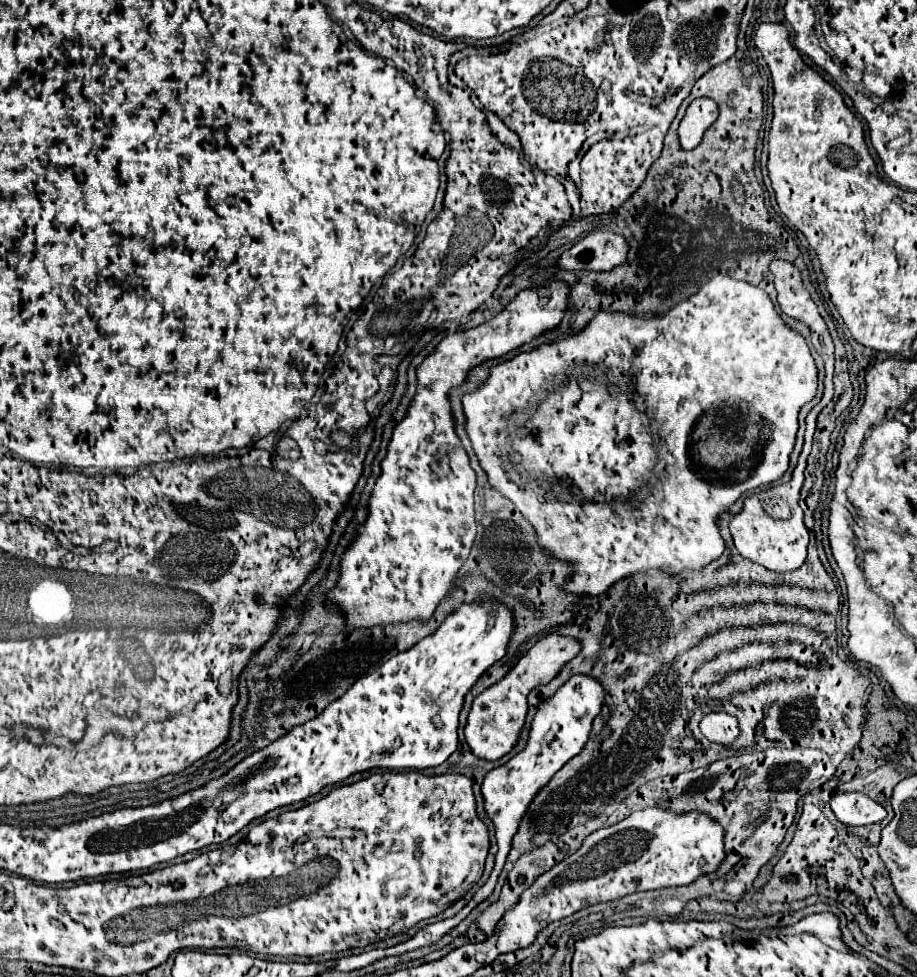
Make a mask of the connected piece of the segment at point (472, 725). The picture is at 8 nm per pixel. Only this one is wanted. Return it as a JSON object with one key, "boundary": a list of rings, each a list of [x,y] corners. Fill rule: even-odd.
{"boundary":[[[548,634],[542,640],[538,640],[512,668],[510,672],[496,684],[492,684],[490,688],[486,688],[482,694],[478,694],[472,702],[470,714],[468,714],[468,732],[466,732],[466,742],[472,748],[472,752],[478,758],[484,760],[498,760],[502,758],[506,752],[512,750],[512,746],[518,740],[520,728],[526,720],[526,696],[532,688],[536,688],[538,684],[548,684],[552,678],[556,678],[560,674],[560,670],[578,656],[582,644],[580,640],[572,638],[572,636],[560,636],[560,634]],[[484,738],[504,738],[504,748],[494,748],[494,744],[488,742]]]}

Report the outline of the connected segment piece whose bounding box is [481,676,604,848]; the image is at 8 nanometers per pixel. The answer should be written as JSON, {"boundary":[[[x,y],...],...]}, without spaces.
{"boundary":[[[572,676],[572,680],[564,684],[564,688],[558,688],[550,696],[550,700],[544,702],[544,716],[534,716],[526,748],[506,764],[485,775],[481,794],[484,798],[484,812],[494,822],[496,844],[500,844],[502,848],[510,848],[512,836],[516,834],[518,822],[522,820],[528,804],[570,758],[580,754],[592,730],[592,720],[598,716],[602,704],[604,688],[600,682],[590,676]]]}

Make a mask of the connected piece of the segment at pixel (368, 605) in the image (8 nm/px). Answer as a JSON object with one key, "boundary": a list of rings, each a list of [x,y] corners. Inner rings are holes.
{"boundary":[[[552,280],[546,286],[522,290],[496,318],[484,322],[470,330],[450,330],[434,348],[432,354],[416,368],[416,396],[408,406],[406,416],[394,426],[390,444],[386,448],[384,460],[380,460],[380,476],[376,478],[374,490],[368,500],[368,516],[364,524],[358,526],[352,544],[344,550],[340,558],[340,578],[332,590],[326,592],[326,600],[336,604],[344,618],[346,630],[370,628],[378,624],[410,622],[410,620],[430,620],[442,598],[452,590],[454,578],[462,564],[466,562],[470,548],[476,538],[474,522],[474,488],[476,478],[468,464],[468,456],[454,432],[454,420],[450,414],[450,404],[446,400],[450,388],[460,386],[466,372],[472,366],[488,358],[498,358],[518,346],[530,342],[544,330],[560,324],[562,314],[568,304],[568,284],[562,280]],[[446,446],[450,458],[450,472],[446,478],[436,478],[430,472],[430,462],[434,452]]]}

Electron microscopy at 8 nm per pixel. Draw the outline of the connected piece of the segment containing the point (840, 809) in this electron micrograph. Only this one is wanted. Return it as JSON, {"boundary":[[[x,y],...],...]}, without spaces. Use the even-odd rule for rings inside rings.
{"boundary":[[[838,792],[830,798],[830,804],[836,818],[850,826],[866,826],[886,816],[886,810],[862,792]]]}

